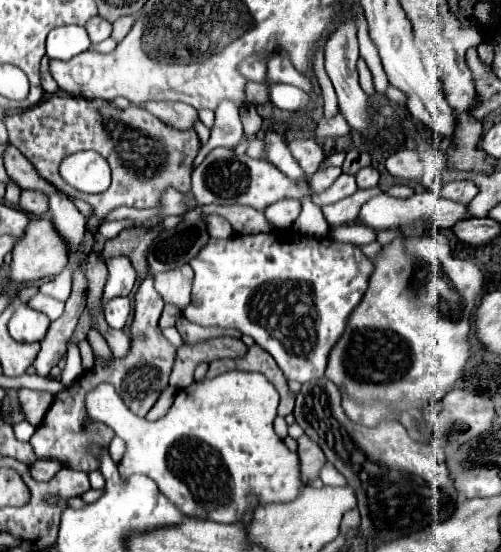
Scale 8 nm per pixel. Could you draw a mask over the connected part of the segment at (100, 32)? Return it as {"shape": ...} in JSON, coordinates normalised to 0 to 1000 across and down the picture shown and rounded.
{"shape":[[[188,29],[188,33],[184,33],[184,40],[176,40],[172,54],[176,54],[176,65],[180,65],[180,72],[192,80],[192,76],[204,76],[204,72],[220,69],[224,47],[220,47],[212,36],[204,36],[200,29]]]}

